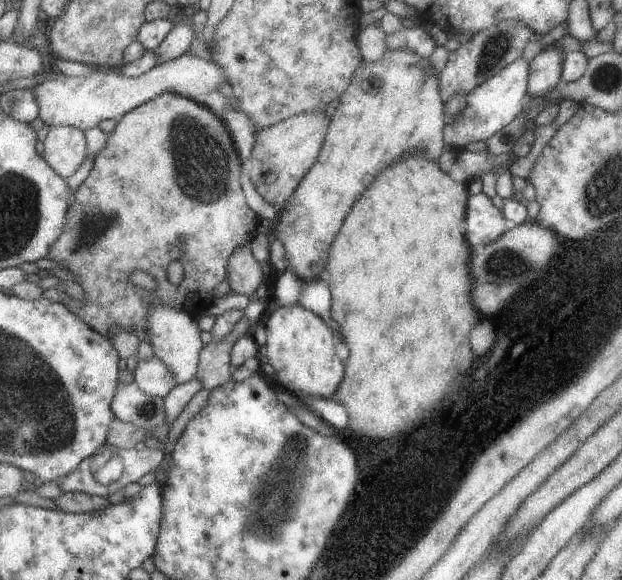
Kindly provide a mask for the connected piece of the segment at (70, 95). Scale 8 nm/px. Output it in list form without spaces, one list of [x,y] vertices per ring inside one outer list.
[[[189,53],[178,58],[158,63],[137,77],[121,75],[117,70],[93,72],[88,76],[65,76],[52,74],[49,80],[33,88],[37,100],[38,120],[47,127],[67,126],[88,130],[97,127],[106,119],[119,121],[129,110],[161,95],[172,93],[198,102],[199,96],[225,89],[224,75],[213,62],[192,56]]]

